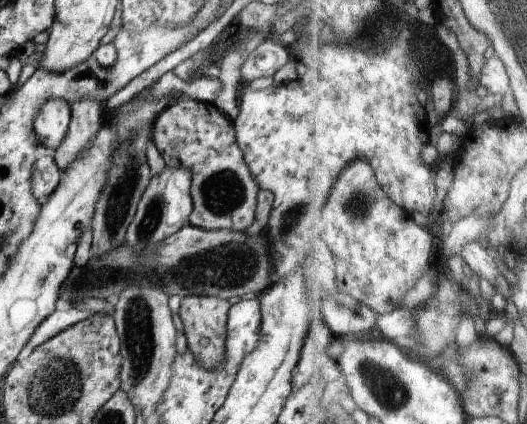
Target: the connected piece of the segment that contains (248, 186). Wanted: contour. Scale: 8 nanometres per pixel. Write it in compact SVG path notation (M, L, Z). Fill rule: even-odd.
M176 97L154 119L154 143L162 154L168 168L175 162L180 167L186 167L192 174L191 194L193 210L190 214L190 224L207 230L230 228L231 230L246 230L256 219L256 197L260 187L248 167L243 145L237 142L234 123L232 123L212 103Z

